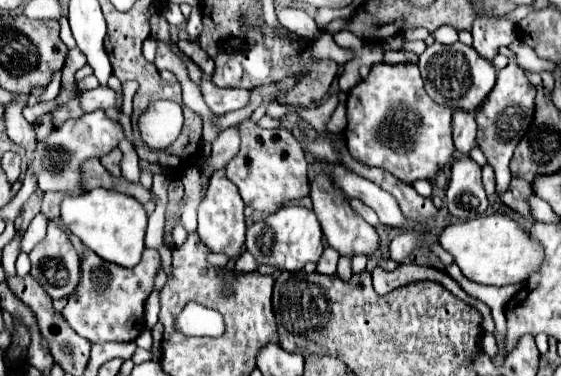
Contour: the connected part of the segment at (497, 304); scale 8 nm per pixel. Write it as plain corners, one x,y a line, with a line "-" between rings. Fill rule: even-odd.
450,265
446,267
448,273
460,281
462,289
472,295
472,297
478,297
482,301
486,301
486,305
490,305
492,309
492,317
494,317
495,328
498,333
504,337
506,334
506,317
504,308
506,301
512,299
512,295
516,295
516,291
520,291
524,287
524,283
514,283
514,285
504,285
504,287
492,287
492,285
480,285
480,283
474,283
474,281
468,281
462,271
458,269
458,265

